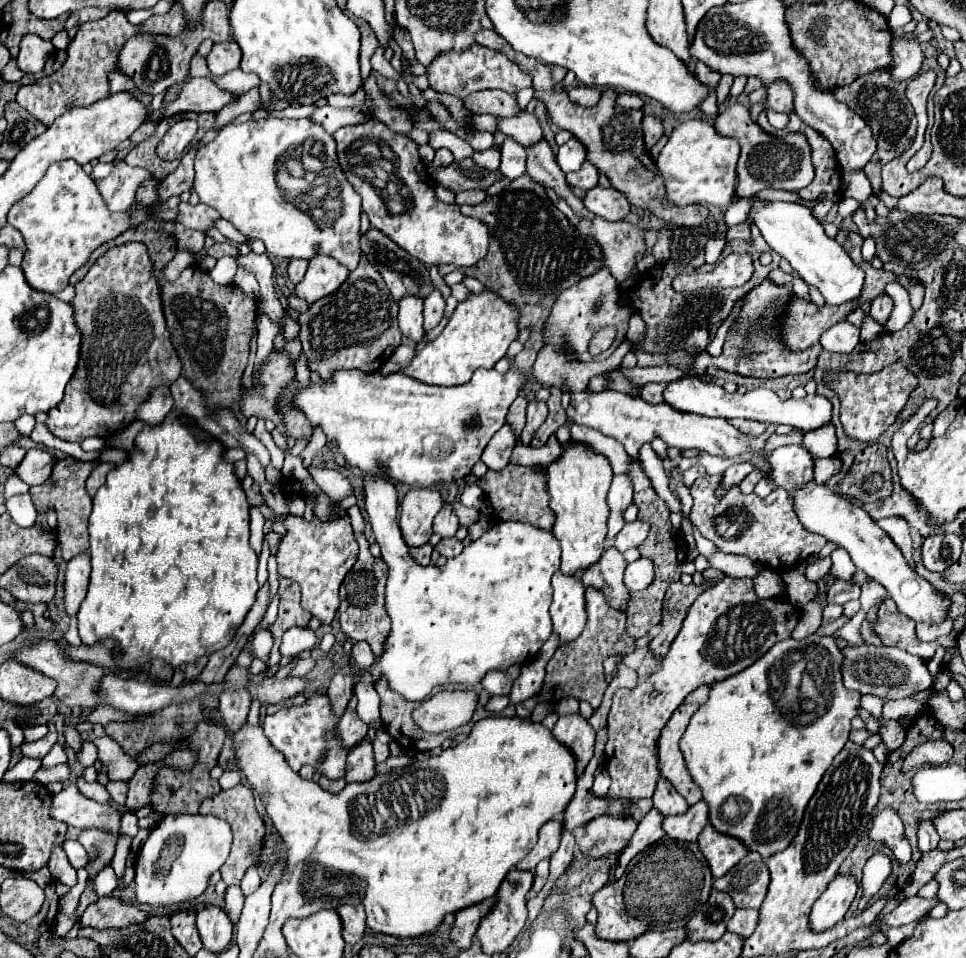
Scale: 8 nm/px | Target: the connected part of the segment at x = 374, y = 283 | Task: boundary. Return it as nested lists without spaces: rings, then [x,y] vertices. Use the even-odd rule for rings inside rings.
[[[362,257],[338,291],[310,303],[308,311],[298,315],[308,369],[316,371],[320,379],[340,369],[362,369],[362,373],[378,371],[392,357],[402,339],[396,315],[398,303],[390,297],[382,275]]]

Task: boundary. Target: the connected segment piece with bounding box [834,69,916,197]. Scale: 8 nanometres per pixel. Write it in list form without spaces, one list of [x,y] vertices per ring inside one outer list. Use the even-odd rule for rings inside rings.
[[[876,69],[874,73],[866,73],[862,77],[858,77],[858,81],[854,81],[852,85],[846,85],[842,89],[834,89],[836,99],[842,101],[844,105],[848,105],[850,109],[854,109],[854,113],[858,113],[870,125],[874,139],[878,141],[876,153],[872,155],[872,159],[864,167],[864,173],[870,179],[872,193],[876,197],[880,197],[880,193],[882,193],[882,189],[880,189],[880,169],[888,161],[892,161],[894,157],[898,157],[906,149],[910,149],[914,135],[916,135],[914,109],[912,109],[910,101],[906,99],[904,89],[906,89],[904,85],[900,85],[892,79],[890,69]]]

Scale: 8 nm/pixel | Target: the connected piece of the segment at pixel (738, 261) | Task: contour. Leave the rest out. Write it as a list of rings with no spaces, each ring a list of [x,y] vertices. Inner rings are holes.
[[[730,253],[712,271],[696,271],[676,276],[672,281],[672,287],[680,293],[694,293],[696,289],[740,287],[752,277],[752,273],[754,265],[750,253]]]

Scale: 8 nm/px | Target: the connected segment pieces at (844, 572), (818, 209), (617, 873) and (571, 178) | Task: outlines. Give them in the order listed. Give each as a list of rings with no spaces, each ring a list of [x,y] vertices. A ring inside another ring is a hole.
[[[836,549],[836,551],[832,551],[830,557],[832,557],[832,569],[830,569],[832,577],[850,581],[854,577],[854,573],[856,573],[856,567],[854,567],[850,555],[844,549]]]
[[[790,117],[790,123],[786,127],[786,133],[802,133],[808,139],[808,145],[812,149],[812,165],[816,171],[814,181],[806,187],[796,191],[798,197],[816,203],[812,207],[812,213],[816,219],[824,219],[834,203],[842,199],[842,173],[840,165],[836,161],[832,145],[820,137],[814,129],[804,125],[798,117]]]
[[[652,809],[652,811],[638,823],[636,833],[632,835],[632,839],[628,841],[628,845],[622,849],[622,853],[620,853],[620,857],[618,857],[618,863],[616,863],[616,869],[614,869],[614,879],[616,879],[616,877],[622,877],[622,873],[626,871],[626,867],[628,867],[628,863],[630,863],[630,859],[632,859],[634,855],[638,855],[642,849],[646,849],[648,845],[652,845],[652,843],[656,843],[658,839],[664,837],[660,823],[662,823],[662,815],[660,815],[656,809]]]
[[[584,161],[582,169],[580,171],[574,171],[574,173],[568,173],[566,179],[568,179],[568,183],[572,187],[578,187],[578,189],[588,191],[588,189],[592,189],[592,187],[598,185],[598,169],[592,163]]]

